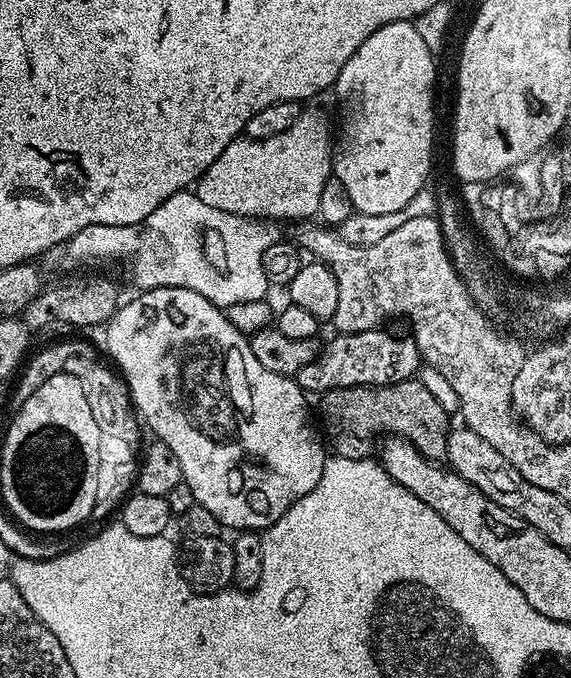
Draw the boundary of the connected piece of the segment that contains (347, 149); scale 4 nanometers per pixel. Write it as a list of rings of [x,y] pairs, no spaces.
[[[399,20],[374,30],[374,34],[370,34],[370,38],[366,38],[366,42],[362,42],[362,46],[358,46],[358,50],[354,50],[354,54],[342,66],[334,85],[334,93],[340,99],[341,120],[340,141],[335,141],[332,154],[332,171],[342,182],[342,186],[346,186],[346,194],[350,194],[350,202],[355,211],[362,214],[394,214],[402,210],[402,206],[406,206],[406,202],[410,202],[414,194],[425,191],[427,184],[424,183],[427,182],[428,171],[432,168],[432,95],[436,92],[436,60],[437,57],[422,42],[415,23],[411,20]]]

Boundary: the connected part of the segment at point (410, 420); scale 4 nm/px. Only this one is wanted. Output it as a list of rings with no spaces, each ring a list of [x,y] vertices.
[[[419,378],[373,388],[346,386],[323,393],[319,400],[318,420],[331,451],[337,456],[355,460],[371,457],[373,455],[372,439],[380,435],[383,437],[385,434],[408,440],[428,460],[440,462],[448,455],[450,414],[442,410],[442,406],[438,406],[434,394],[430,394],[430,390],[422,386]]]

